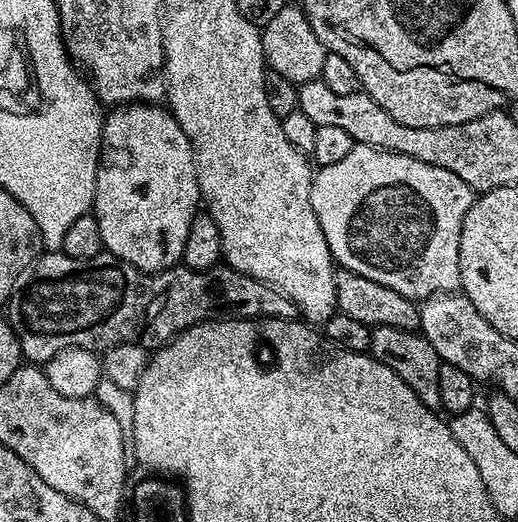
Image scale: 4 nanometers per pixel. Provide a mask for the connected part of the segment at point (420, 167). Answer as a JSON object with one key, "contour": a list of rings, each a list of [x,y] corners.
{"contour":[[[353,145],[349,154],[343,160],[338,160],[338,164],[319,167],[312,175],[312,207],[318,216],[322,236],[326,236],[326,244],[330,248],[335,265],[350,272],[358,272],[358,276],[366,276],[366,280],[378,280],[378,284],[386,284],[386,288],[394,288],[394,292],[402,292],[402,296],[413,300],[425,300],[438,293],[460,290],[462,220],[473,201],[473,189],[460,180],[454,172],[423,163],[422,160],[412,159],[410,156],[395,154],[394,151],[376,150],[373,146]]]}

